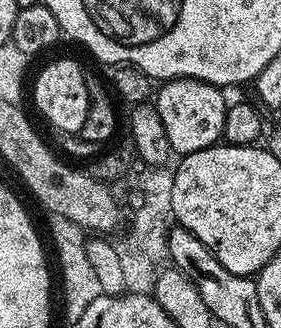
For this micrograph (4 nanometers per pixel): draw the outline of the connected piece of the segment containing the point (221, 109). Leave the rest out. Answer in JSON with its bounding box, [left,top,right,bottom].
[153,79,228,153]

